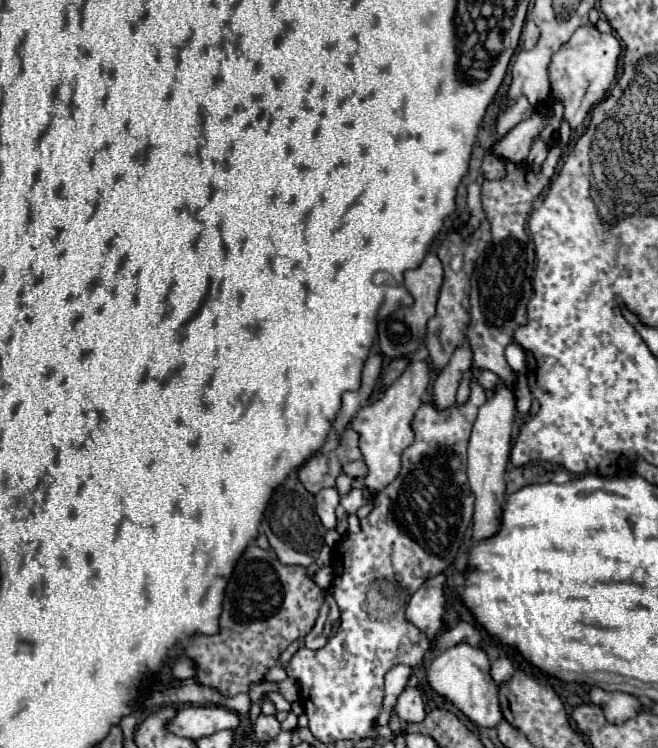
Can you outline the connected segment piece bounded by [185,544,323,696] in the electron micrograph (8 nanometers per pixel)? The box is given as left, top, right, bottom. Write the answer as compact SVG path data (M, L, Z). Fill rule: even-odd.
M249 544L229 578L219 616L219 632L213 636L195 634L185 646L185 654L197 666L197 678L227 696L247 692L251 682L263 680L283 650L297 638L303 638L319 618L323 588L317 586L313 574L307 566L287 568L271 550Z

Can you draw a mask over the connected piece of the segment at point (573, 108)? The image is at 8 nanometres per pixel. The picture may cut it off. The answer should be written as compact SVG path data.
M585 24L577 28L571 40L563 44L563 48L551 58L551 64L549 64L551 92L545 104L553 108L555 102L561 102L565 108L563 120L571 126L571 130L581 126L587 112L593 108L593 104L605 98L605 92L615 80L619 54L621 54L621 44L613 34L601 34L595 26Z

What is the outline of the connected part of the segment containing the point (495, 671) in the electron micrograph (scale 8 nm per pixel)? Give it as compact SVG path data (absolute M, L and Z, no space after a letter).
M497 658L497 660L491 664L491 678L495 680L497 686L509 682L511 676L513 676L513 672L515 672L515 668L513 668L513 664L509 662L509 658Z

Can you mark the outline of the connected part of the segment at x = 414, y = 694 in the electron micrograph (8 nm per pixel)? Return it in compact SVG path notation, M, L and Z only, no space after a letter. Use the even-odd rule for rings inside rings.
M405 688L397 698L397 714L403 722L421 722L425 718L425 704L421 700L421 692L417 688Z

